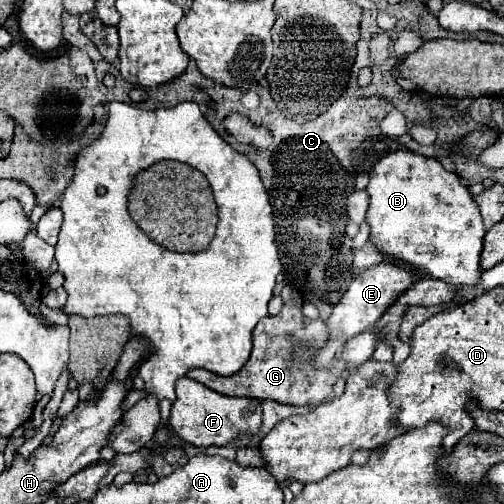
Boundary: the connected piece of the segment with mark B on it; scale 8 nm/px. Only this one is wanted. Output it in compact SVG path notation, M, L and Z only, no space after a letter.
M397 149L381 157L369 175L371 181L367 193L371 205L367 211L367 223L371 227L371 243L375 243L387 257L399 259L435 279L477 287L481 283L481 249L487 229L469 187L461 183L459 175L447 171L439 159L423 157L409 149Z

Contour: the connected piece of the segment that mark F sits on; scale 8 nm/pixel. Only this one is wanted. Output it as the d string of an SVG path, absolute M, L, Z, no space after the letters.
M181 377L175 383L175 391L177 391L177 399L173 401L167 423L163 423L153 435L153 441L151 441L153 451L157 451L159 447L165 447L169 443L171 433L195 447L205 449L205 447L223 446L233 441L237 431L255 435L261 427L261 403L255 399L227 397L189 377Z

